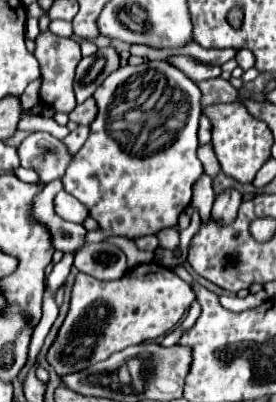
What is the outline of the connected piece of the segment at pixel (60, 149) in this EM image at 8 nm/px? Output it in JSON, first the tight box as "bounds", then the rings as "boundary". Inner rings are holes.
{"bounds":[18,133,70,183],"boundary":[[[32,133],[18,147],[20,163],[26,169],[34,169],[40,175],[42,183],[50,183],[54,179],[62,179],[66,167],[70,163],[70,155],[66,145],[50,133]]]}

